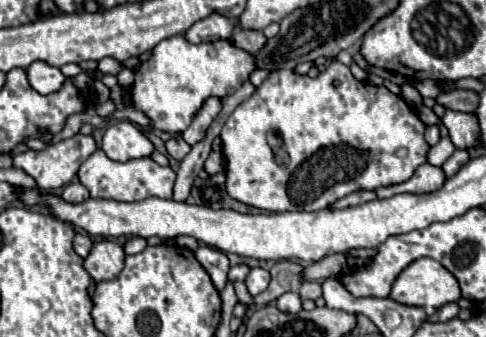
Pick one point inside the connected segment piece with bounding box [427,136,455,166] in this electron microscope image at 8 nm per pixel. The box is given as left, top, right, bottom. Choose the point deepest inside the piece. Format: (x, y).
(444, 148)

